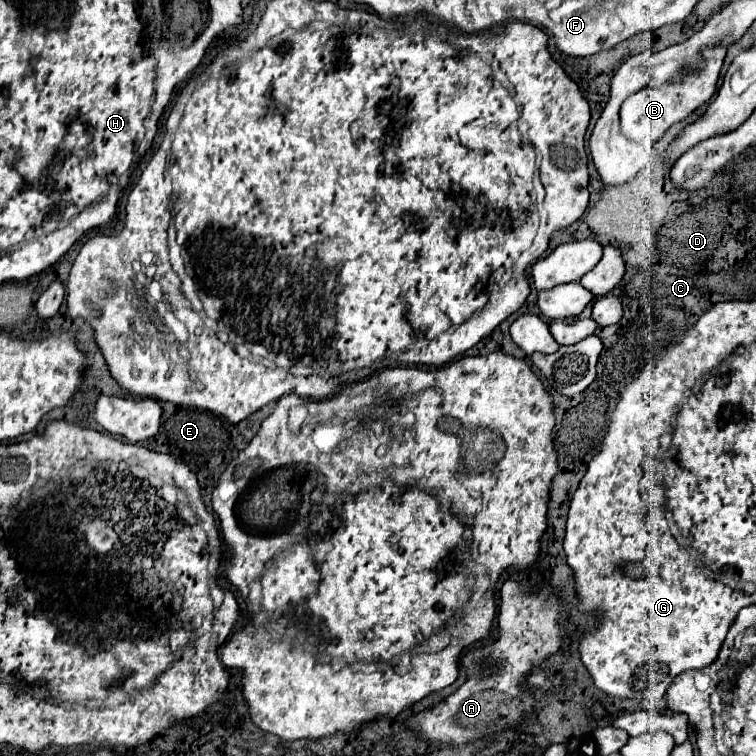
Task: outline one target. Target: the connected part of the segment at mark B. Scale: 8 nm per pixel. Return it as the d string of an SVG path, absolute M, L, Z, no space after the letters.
M711 48L705 54L705 62L699 64L699 76L685 80L683 84L669 84L665 88L645 88L629 96L621 106L621 130L633 142L655 144L675 122L685 120L693 110L703 106L715 92L719 70L725 58L725 48Z

